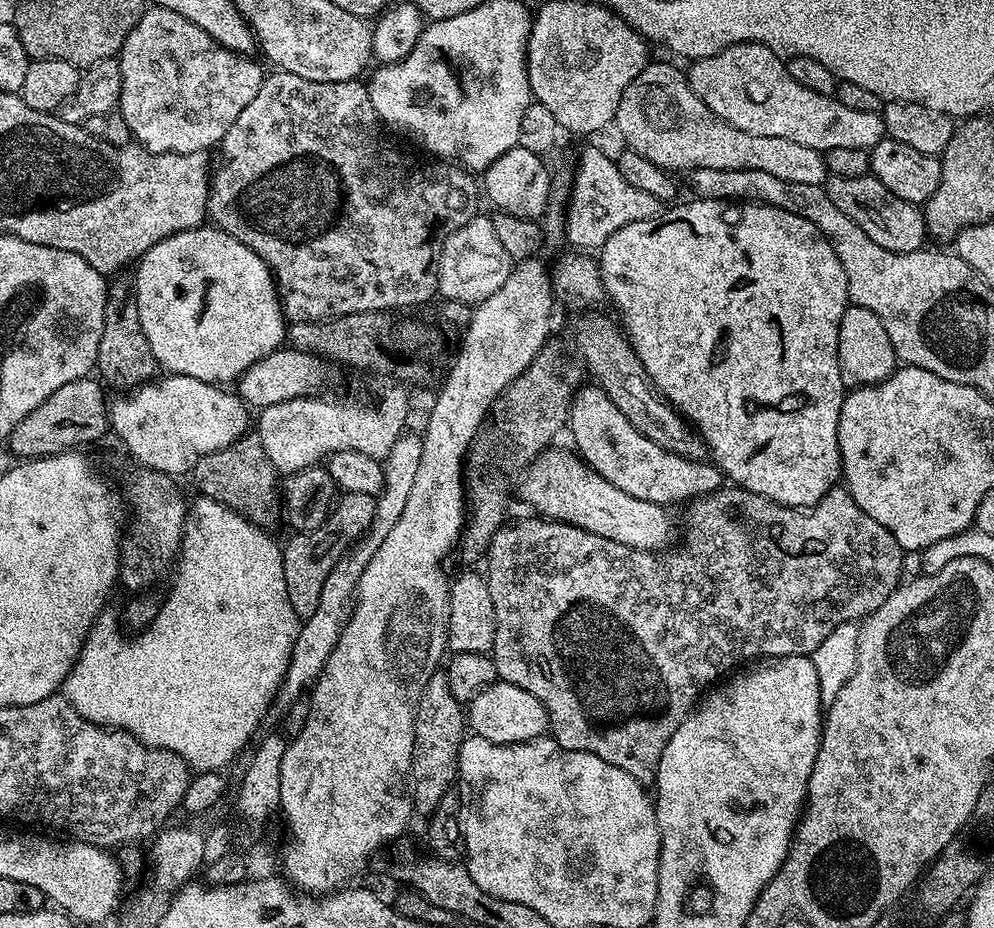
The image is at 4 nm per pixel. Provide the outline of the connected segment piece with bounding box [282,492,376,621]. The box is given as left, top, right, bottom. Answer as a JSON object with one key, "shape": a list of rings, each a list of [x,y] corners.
{"shape":[[[343,493],[337,499],[328,520],[318,530],[296,532],[293,540],[283,545],[284,573],[286,574],[286,594],[290,594],[290,606],[301,621],[310,618],[318,610],[318,598],[322,598],[322,584],[334,570],[344,553],[367,532],[374,518],[376,497],[370,494]]]}

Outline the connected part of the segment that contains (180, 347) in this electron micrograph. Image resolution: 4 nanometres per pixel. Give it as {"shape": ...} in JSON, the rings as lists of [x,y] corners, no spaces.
{"shape":[[[201,226],[198,228],[188,228],[184,232],[179,232],[173,236],[168,236],[162,242],[158,242],[144,256],[140,257],[135,265],[134,287],[136,290],[136,301],[138,302],[138,322],[142,322],[142,334],[146,334],[146,342],[150,342],[150,350],[154,354],[157,365],[165,373],[178,376],[189,376],[198,378],[207,384],[219,384],[221,386],[231,385],[239,379],[239,376],[254,362],[266,358],[270,353],[275,352],[286,340],[286,317],[284,309],[280,306],[280,298],[275,280],[272,278],[272,271],[266,266],[250,246],[238,242],[230,234],[226,234],[221,228],[215,226]]]}

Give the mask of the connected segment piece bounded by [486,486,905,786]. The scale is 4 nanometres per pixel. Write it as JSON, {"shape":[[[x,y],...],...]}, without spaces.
{"shape":[[[722,486],[717,492],[695,497],[687,508],[684,524],[688,527],[688,541],[681,548],[643,552],[618,542],[610,542],[610,538],[595,536],[593,532],[575,528],[573,524],[535,518],[520,520],[517,524],[505,523],[494,534],[486,553],[486,579],[490,602],[494,602],[496,623],[490,655],[496,666],[497,677],[514,686],[522,686],[526,694],[534,694],[534,698],[546,706],[550,736],[558,742],[558,746],[571,752],[594,754],[602,758],[602,762],[610,762],[610,766],[618,766],[618,770],[626,770],[626,774],[645,786],[655,781],[666,742],[674,730],[682,726],[705,689],[745,662],[765,656],[808,656],[815,652],[816,647],[835,628],[863,621],[864,617],[878,610],[878,606],[890,598],[892,591],[900,587],[904,572],[905,551],[898,546],[898,542],[894,542],[894,534],[890,534],[882,522],[874,522],[874,518],[870,518],[870,514],[866,514],[866,510],[854,502],[852,495],[843,486],[831,488],[810,508],[787,508],[784,504],[775,504],[739,486]]]}

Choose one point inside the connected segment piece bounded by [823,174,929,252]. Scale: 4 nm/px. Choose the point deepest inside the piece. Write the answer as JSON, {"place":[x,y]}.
{"place":[891,222]}

